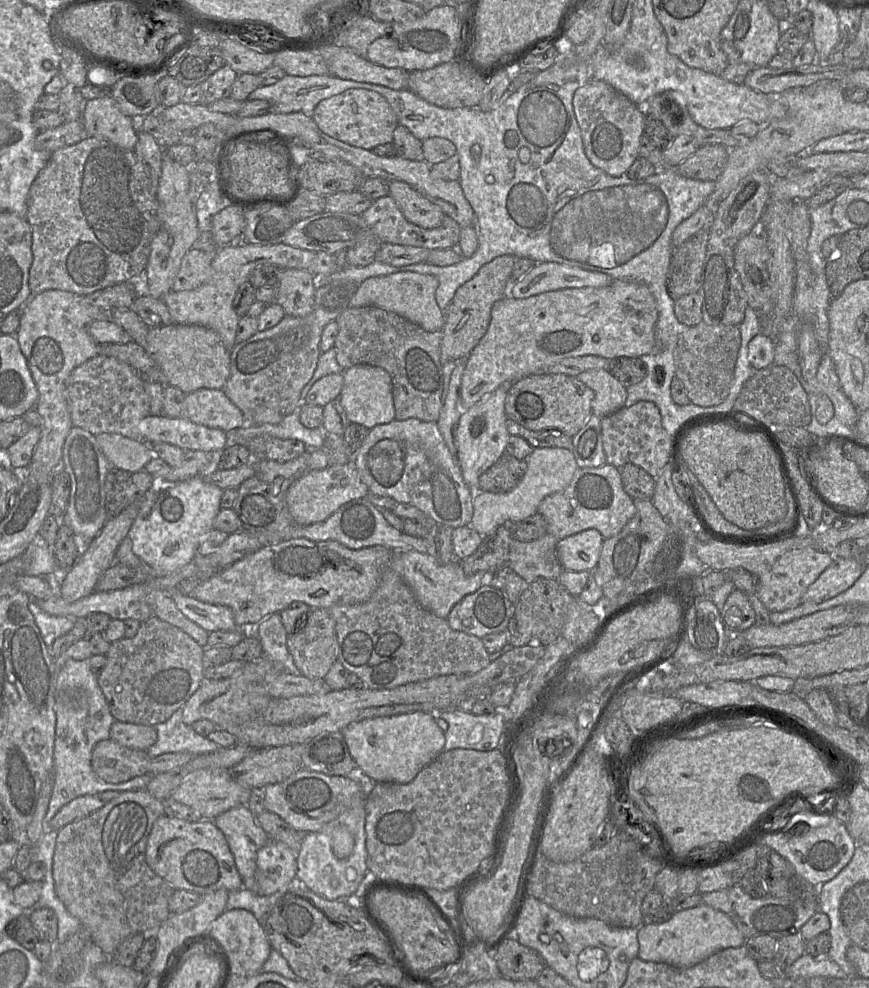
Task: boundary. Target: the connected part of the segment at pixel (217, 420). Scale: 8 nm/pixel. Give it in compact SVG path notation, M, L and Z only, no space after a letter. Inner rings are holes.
M201 388L186 394L181 417L225 432L243 427L248 422L222 389Z

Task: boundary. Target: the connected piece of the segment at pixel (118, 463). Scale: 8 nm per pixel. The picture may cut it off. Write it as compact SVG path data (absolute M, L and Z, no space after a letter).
M101 433L96 436L98 445L111 467L138 472L152 459L148 444L117 433Z

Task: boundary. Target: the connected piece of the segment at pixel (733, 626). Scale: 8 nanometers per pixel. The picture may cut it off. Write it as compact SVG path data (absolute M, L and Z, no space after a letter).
M734 589L721 611L721 617L730 632L743 632L755 624L755 611L748 595Z

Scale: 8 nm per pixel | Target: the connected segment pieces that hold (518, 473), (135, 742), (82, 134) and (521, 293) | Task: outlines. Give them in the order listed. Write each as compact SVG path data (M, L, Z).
M504 453L480 475L478 490L491 493L509 492L521 481L526 469L527 463L524 459Z
M115 720L110 728L110 738L127 748L146 751L157 741L154 726L124 723Z
M81 120L63 122L55 128L39 131L35 139L35 146L39 150L53 153L61 148L76 144L87 136L87 131Z
M556 262L536 263L529 272L511 285L507 296L524 299L565 288L602 288L610 285L613 280L616 279L602 272L588 271Z

